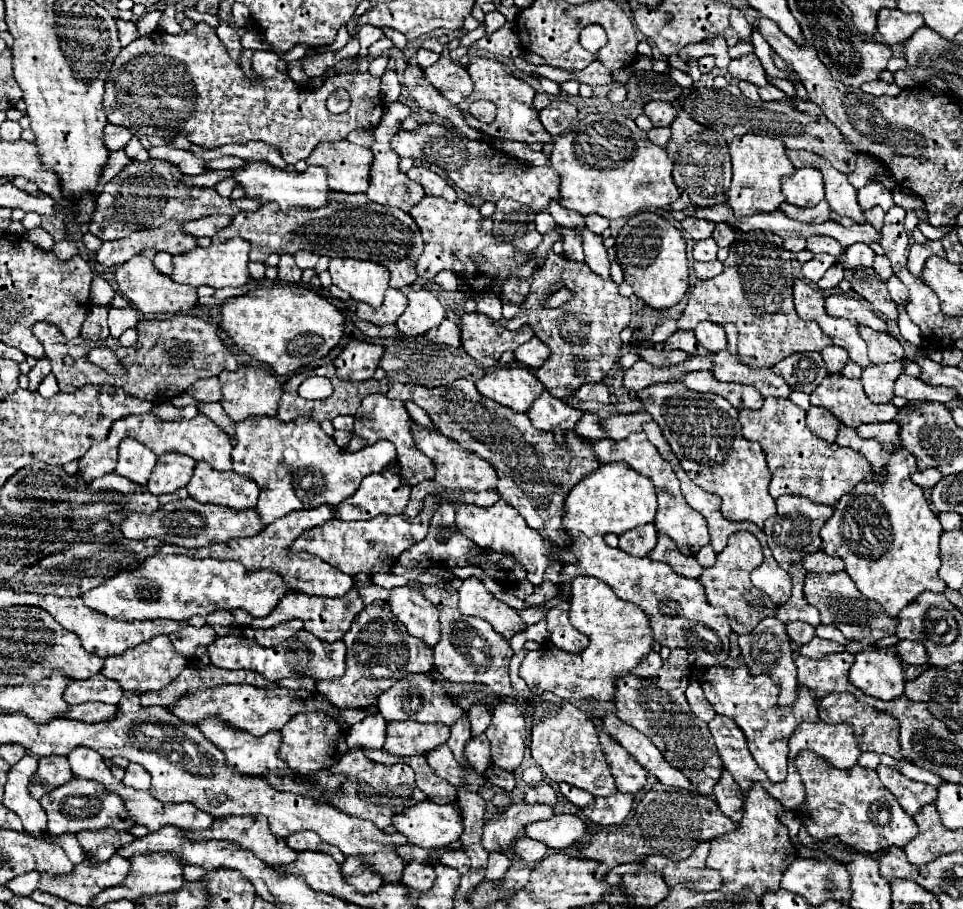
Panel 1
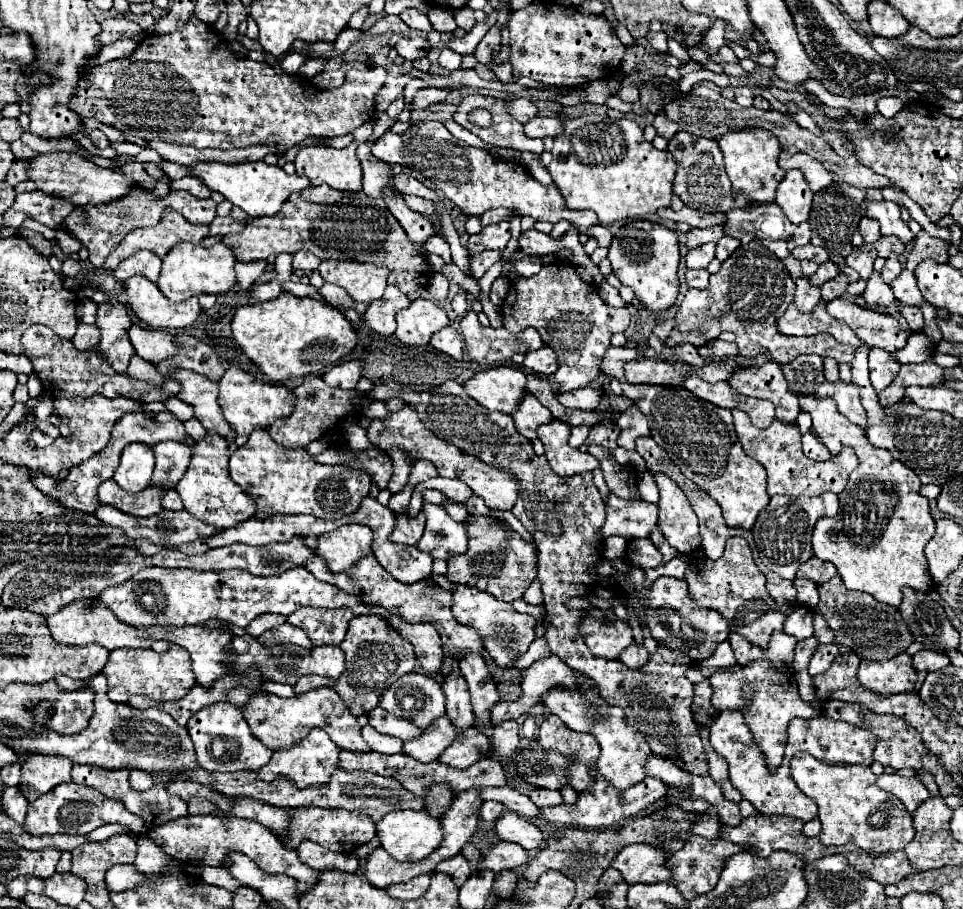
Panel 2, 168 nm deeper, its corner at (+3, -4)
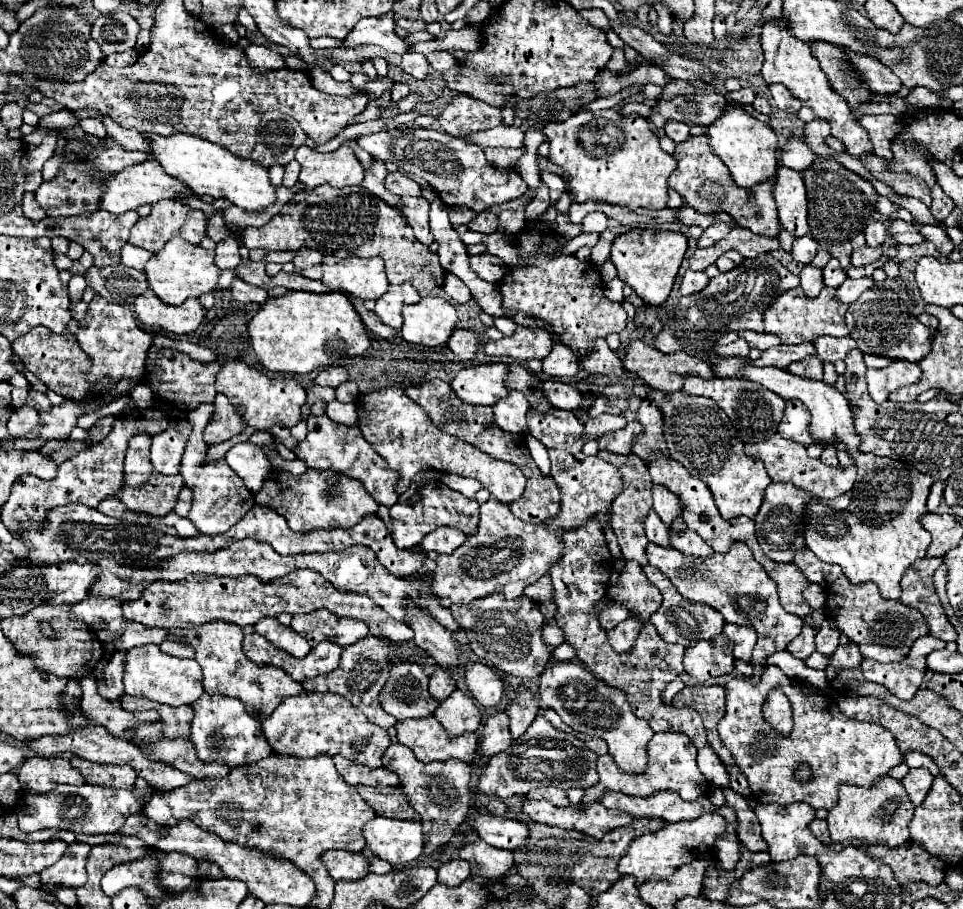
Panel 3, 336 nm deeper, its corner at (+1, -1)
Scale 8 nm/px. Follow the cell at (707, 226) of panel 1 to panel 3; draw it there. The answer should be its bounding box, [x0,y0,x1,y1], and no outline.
[698,223,734,247]

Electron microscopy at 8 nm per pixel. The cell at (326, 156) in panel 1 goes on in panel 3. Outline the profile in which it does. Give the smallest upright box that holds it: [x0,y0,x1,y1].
[296,145,364,189]

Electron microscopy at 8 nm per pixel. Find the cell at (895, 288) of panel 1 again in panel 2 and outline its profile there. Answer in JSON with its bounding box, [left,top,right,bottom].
[898,304,924,332]

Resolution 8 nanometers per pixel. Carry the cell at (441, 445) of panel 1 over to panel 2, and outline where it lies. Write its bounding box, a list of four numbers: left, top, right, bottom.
[368,406,518,510]

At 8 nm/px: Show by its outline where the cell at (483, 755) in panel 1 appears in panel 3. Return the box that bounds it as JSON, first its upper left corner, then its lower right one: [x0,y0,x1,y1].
[398,716,478,763]

